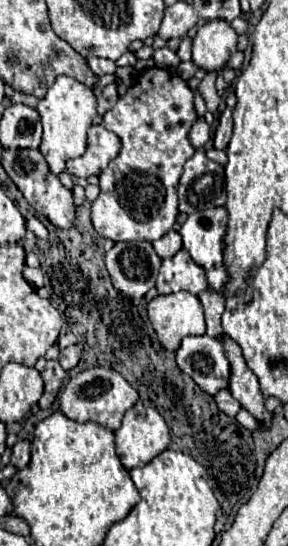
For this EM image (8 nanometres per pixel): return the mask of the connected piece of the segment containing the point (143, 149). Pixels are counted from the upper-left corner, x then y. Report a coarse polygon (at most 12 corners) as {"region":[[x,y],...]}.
{"region":[[143,71],[105,113],[121,153],[91,219],[113,241],[175,225],[197,113],[177,73]]}

